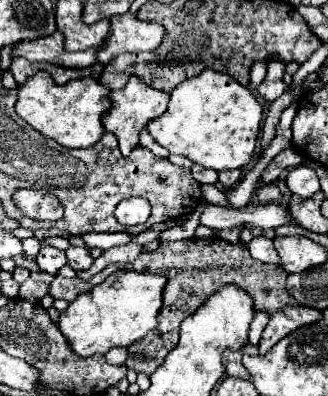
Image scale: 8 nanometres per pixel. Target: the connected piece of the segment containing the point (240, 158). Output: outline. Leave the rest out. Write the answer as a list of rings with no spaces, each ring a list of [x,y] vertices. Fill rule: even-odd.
[[[206,69],[196,77],[182,81],[172,93],[164,115],[148,123],[150,135],[168,149],[188,157],[192,163],[214,171],[246,167],[254,155],[260,133],[262,107],[254,93],[242,87],[234,77]]]

